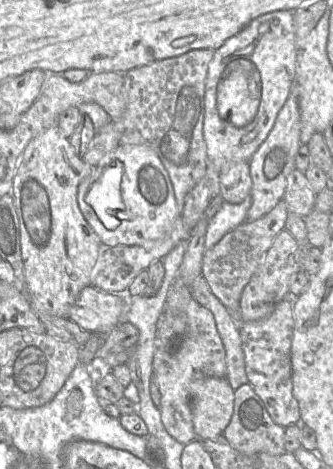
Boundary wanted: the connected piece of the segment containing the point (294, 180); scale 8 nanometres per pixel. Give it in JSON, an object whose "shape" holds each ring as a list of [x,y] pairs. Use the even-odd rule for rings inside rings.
{"shape":[[[294,169],[287,178],[283,195],[289,214],[306,218],[315,208],[316,193],[310,187],[305,174]]]}

